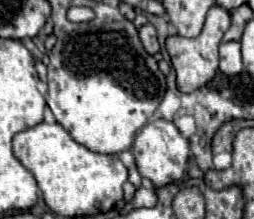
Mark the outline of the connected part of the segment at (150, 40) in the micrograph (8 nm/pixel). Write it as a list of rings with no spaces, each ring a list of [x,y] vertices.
[[[144,24],[144,26],[138,30],[138,34],[140,34],[140,42],[142,42],[142,46],[148,50],[148,54],[156,54],[156,52],[160,50],[158,40],[156,40],[156,28],[154,28],[152,24]]]

